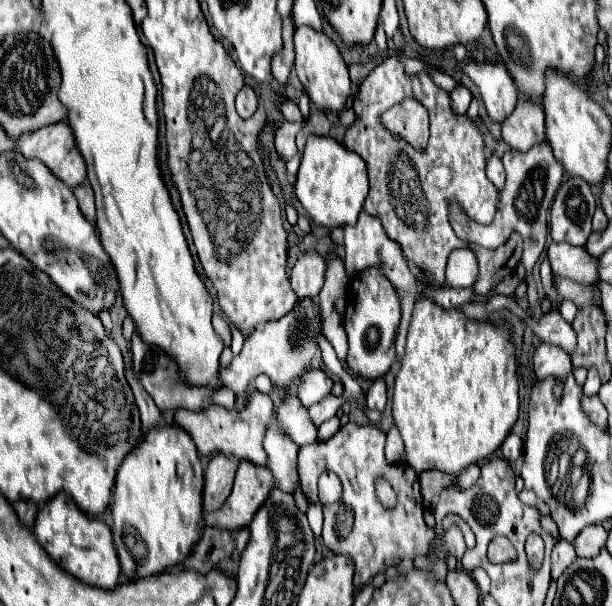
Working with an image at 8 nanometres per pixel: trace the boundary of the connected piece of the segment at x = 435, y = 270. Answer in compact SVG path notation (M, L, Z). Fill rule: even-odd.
M372 71L360 85L358 95L354 97L354 111L358 115L356 123L346 129L344 145L358 153L370 177L370 191L364 201L364 211L378 217L386 235L396 241L402 249L402 255L416 263L424 275L428 285L442 287L446 283L446 261L454 249L468 247L466 241L460 241L448 223L448 199L456 193L462 209L471 221L488 225L496 214L498 191L492 181L486 177L486 157L484 157L484 141L480 129L466 115L452 113L450 105L444 105L444 91L436 89L426 73L412 75L408 81L388 81L384 73ZM406 97L416 97L430 113L430 141L422 151L412 149L404 141L398 141L390 135L378 121L378 115L384 113L396 101ZM440 169L450 171L450 183L442 187L438 177Z

